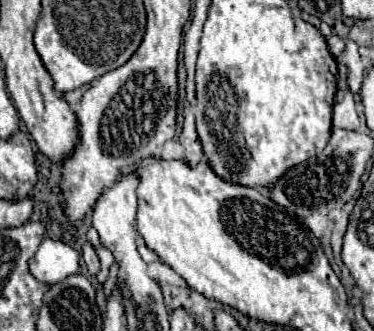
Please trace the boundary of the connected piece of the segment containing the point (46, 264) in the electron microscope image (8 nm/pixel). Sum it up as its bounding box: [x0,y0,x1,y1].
[29,238,79,286]

